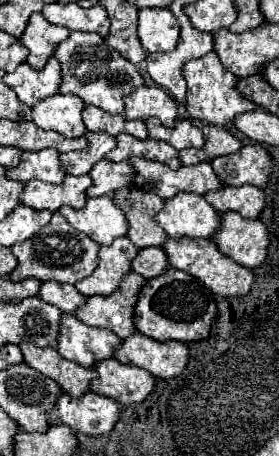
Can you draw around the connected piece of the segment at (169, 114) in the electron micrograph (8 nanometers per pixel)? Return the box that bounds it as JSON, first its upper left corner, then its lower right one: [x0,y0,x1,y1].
[125,87,177,127]

